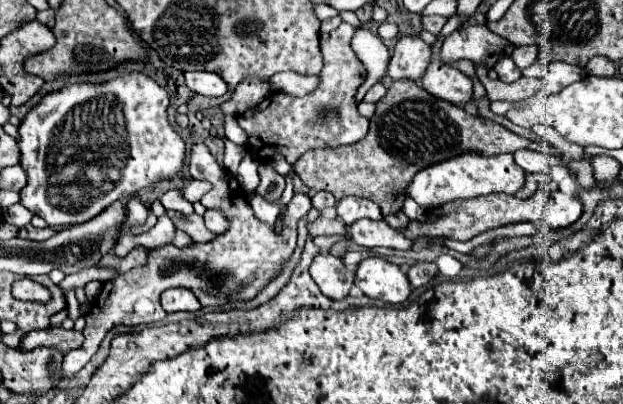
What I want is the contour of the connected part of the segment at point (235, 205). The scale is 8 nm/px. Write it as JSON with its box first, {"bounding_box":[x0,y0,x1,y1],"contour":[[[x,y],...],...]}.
{"bounding_box":[62,144,312,378],"contour":[[[194,144],[190,154],[190,174],[196,180],[208,180],[212,184],[212,190],[202,196],[202,204],[206,208],[220,210],[226,214],[230,228],[224,234],[218,234],[212,242],[194,244],[190,248],[176,248],[174,244],[150,250],[148,264],[144,268],[134,268],[126,274],[116,276],[110,282],[102,284],[102,290],[98,298],[92,302],[90,310],[86,312],[86,338],[84,344],[68,354],[64,354],[62,362],[62,378],[72,378],[98,350],[102,338],[114,324],[152,324],[158,320],[164,320],[162,306],[160,306],[160,294],[166,288],[186,286],[194,290],[196,298],[202,306],[224,306],[228,300],[250,300],[256,296],[256,292],[272,280],[282,262],[288,260],[288,256],[294,252],[296,246],[296,222],[308,214],[312,208],[312,200],[308,194],[294,194],[294,198],[288,202],[288,212],[284,218],[284,228],[280,234],[274,232],[272,226],[260,224],[248,204],[248,200],[240,194],[238,182],[216,162],[216,158],[210,154],[206,144]]]}

